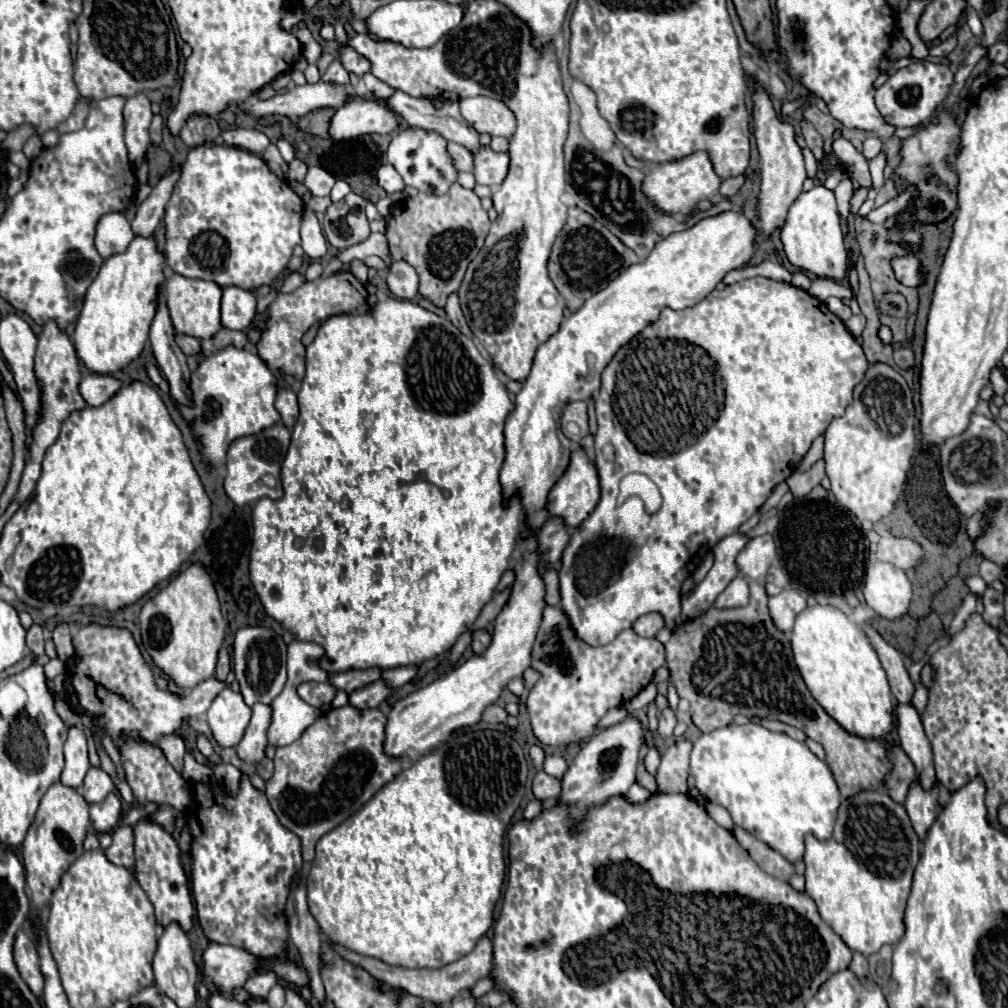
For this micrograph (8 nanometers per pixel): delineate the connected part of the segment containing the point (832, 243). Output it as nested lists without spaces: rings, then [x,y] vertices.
[[[814,185],[810,191],[802,191],[790,205],[784,225],[780,227],[780,241],[788,261],[816,277],[844,279],[848,271],[848,255],[840,231],[834,191],[824,185]]]

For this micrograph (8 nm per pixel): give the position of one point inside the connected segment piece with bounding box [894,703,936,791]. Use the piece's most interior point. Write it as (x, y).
(913, 739)

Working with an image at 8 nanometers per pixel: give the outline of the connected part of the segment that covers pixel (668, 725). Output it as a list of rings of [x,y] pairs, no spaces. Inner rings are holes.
[[[666,707],[662,711],[662,715],[660,715],[660,721],[658,721],[658,733],[660,733],[660,737],[670,737],[672,731],[674,731],[674,727],[676,727],[676,713],[670,707]]]

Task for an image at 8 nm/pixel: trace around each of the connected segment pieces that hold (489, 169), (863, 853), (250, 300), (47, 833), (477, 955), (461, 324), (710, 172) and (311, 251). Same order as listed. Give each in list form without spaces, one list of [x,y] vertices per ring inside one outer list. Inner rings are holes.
[[[484,147],[480,153],[474,155],[474,177],[480,185],[498,187],[510,167],[510,155],[508,153],[496,153],[490,147]]]
[[[868,789],[860,791],[848,799],[842,799],[838,809],[834,833],[826,841],[818,841],[816,837],[804,837],[806,853],[804,853],[804,877],[806,889],[816,907],[820,917],[842,937],[842,941],[858,953],[872,955],[882,945],[894,945],[904,935],[904,911],[906,899],[910,895],[912,873],[918,863],[918,847],[920,839],[910,825],[908,813],[904,805],[892,801],[882,789]]]
[[[224,287],[222,289],[222,327],[246,331],[256,313],[256,297],[252,291],[244,291],[240,287]]]
[[[60,781],[50,785],[48,791],[44,793],[44,797],[40,799],[36,817],[22,843],[22,863],[26,869],[28,895],[34,905],[44,905],[44,911],[48,907],[48,901],[50,901],[56,885],[60,885],[60,877],[68,871],[68,867],[84,851],[82,841],[90,827],[88,807],[90,805],[84,801],[84,797],[80,797],[80,793],[76,789],[66,787]]]
[[[486,935],[480,937],[480,941],[476,943],[476,947],[468,955],[464,955],[462,959],[458,959],[458,961],[454,961],[450,965],[444,965],[440,969],[404,969],[404,967],[392,967],[392,965],[386,965],[380,959],[358,955],[358,953],[342,947],[342,945],[334,943],[334,947],[336,947],[336,951],[344,959],[352,961],[354,965],[360,965],[360,967],[368,969],[368,973],[372,973],[376,979],[382,979],[388,985],[406,989],[408,993],[416,993],[418,997],[424,997],[424,999],[434,1001],[434,1003],[450,1003],[458,991],[462,991],[466,987],[472,987],[482,977],[488,977],[490,971],[492,971],[492,967],[494,967],[494,949],[492,949],[492,941]]]
[[[452,293],[452,295],[448,295],[448,301],[446,301],[446,315],[448,315],[448,319],[462,331],[462,333],[466,333],[468,337],[472,337],[472,331],[470,331],[470,327],[468,327],[468,323],[466,323],[466,319],[464,319],[464,315],[462,315],[462,309],[460,309],[460,303],[458,303],[458,295],[456,293]]]
[[[694,151],[688,157],[658,165],[654,171],[650,171],[646,175],[644,185],[642,185],[646,197],[652,203],[656,203],[662,211],[672,213],[672,215],[676,215],[676,213],[688,215],[696,207],[698,201],[718,193],[718,187],[720,187],[720,177],[714,171],[714,165],[710,161],[708,151]]]
[[[314,213],[302,215],[302,249],[310,259],[322,259],[326,255],[326,239]]]

